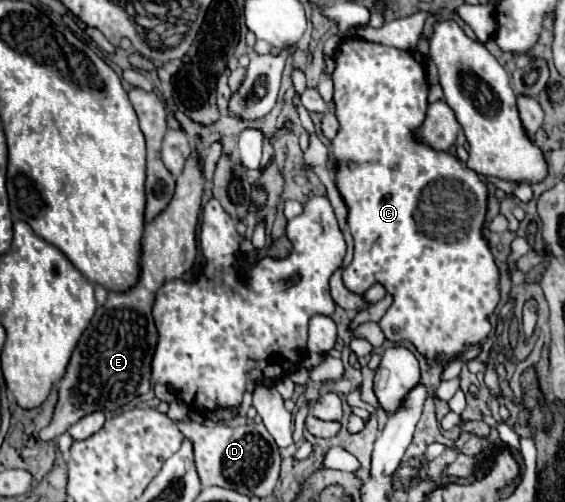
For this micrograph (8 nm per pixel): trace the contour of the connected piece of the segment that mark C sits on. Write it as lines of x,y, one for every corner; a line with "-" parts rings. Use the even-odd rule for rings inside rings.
349,36
347,40
343,38
335,50
333,56
337,68
333,70
333,100
337,104
337,118
339,118
339,134
333,138
333,146
331,146
331,156
337,162
337,174
335,174
335,182
337,188
349,208
349,216
347,216
347,224
349,224
349,232
355,238
355,254
351,264
343,270
343,284
349,292
353,294
365,294
367,288
373,282
381,282
385,286
385,290
389,294
393,294
392,305
379,321
381,330
385,332
385,338
389,338
391,342
413,342
415,348
429,360
429,364
435,364
437,360
447,362
455,356
461,354
461,350
467,344
479,344
491,330
493,326
489,324
487,316
495,312
497,302
499,302
499,288
497,288
497,278
499,278
499,270
493,262
493,256
487,248
487,240
483,238
483,222
485,222
485,206
487,206
487,184
481,180
481,176
469,168
465,168
459,158
447,154
447,152
435,152
419,142
415,142
413,138
413,130
421,126
421,122
425,120
425,110
427,110
427,94
429,94
429,86
427,86
427,78
425,78
425,70
421,64
415,62
411,52
393,48
393,46
383,46
383,44
375,44
375,42
367,42
363,38
357,36
-
423,230
441,230
441,238
433,238

